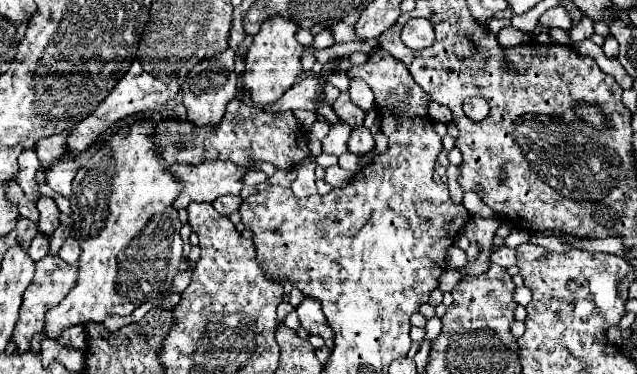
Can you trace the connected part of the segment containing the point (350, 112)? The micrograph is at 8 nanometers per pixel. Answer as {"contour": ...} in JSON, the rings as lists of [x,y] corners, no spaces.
{"contour":[[[349,91],[339,93],[339,97],[333,101],[333,111],[335,111],[345,123],[349,123],[351,127],[359,127],[359,125],[363,125],[365,113],[363,113],[363,111],[349,99]]]}

